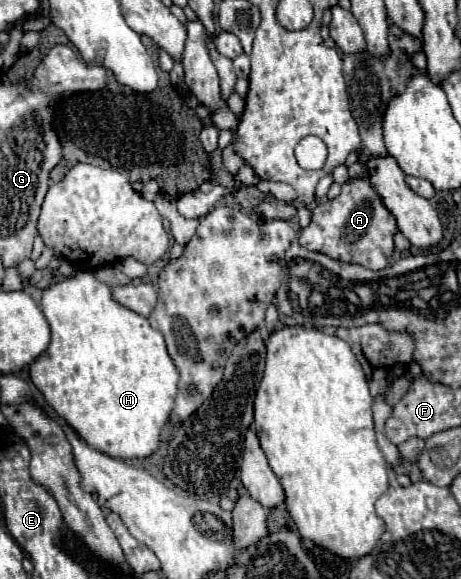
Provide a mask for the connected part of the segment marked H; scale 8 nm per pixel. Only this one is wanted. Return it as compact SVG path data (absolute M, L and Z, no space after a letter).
M77 271L75 277L67 277L67 279L61 279L53 285L49 285L47 289L43 289L43 297L41 297L41 309L43 309L43 315L47 317L49 325L51 325L51 343L47 347L47 351L43 351L29 367L29 377L33 381L33 385L43 393L43 397L47 399L47 403L81 435L81 439L85 439L87 445L91 445L93 449L101 451L101 453L107 453L111 457L119 457L119 459L133 459L133 457L147 457L151 455L153 451L157 451L159 447L159 433L163 429L163 425L167 423L169 419L169 413L173 411L173 405L175 405L175 395L177 395L177 369L171 361L171 357L167 355L167 349L165 349L165 341L163 341L163 335L153 329L147 321L147 317L123 307L121 303L117 303L113 299L113 289L99 281L91 271Z

